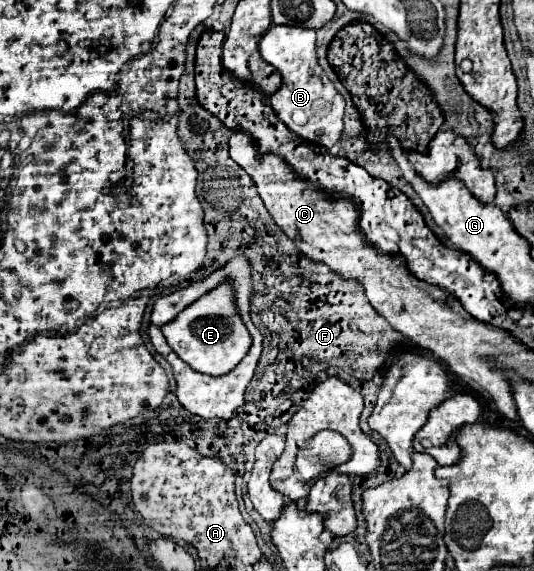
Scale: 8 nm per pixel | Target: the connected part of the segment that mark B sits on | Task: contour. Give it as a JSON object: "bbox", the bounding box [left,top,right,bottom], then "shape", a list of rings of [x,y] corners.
{"bbox":[259,25,345,149],"shape":[[[273,25],[259,41],[261,57],[283,77],[283,85],[269,97],[277,117],[299,137],[331,149],[343,133],[345,99],[321,69],[315,53],[315,31]]]}

